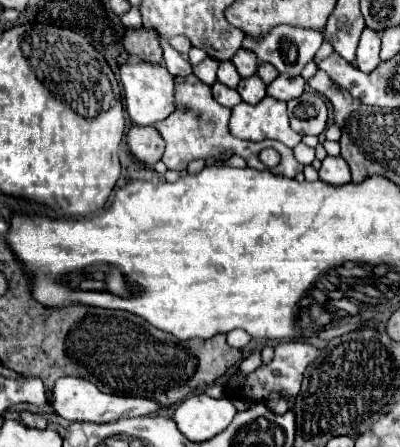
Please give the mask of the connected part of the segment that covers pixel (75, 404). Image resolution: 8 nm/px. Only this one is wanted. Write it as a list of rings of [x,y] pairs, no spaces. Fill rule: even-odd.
[[[62,377],[54,383],[52,395],[48,397],[50,407],[54,409],[56,415],[60,415],[66,421],[90,421],[90,423],[110,423],[122,417],[142,417],[150,415],[160,409],[160,405],[150,403],[148,399],[140,397],[116,397],[116,395],[106,395],[98,391],[98,387],[86,379],[78,377]]]

